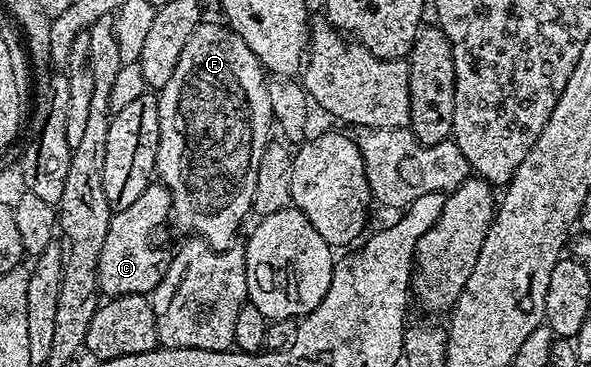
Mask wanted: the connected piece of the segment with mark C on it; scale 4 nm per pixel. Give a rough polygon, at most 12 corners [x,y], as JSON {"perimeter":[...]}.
{"perimeter":[[154,180],[116,211],[99,258],[100,293],[152,295],[166,259],[153,233],[173,192]]}

